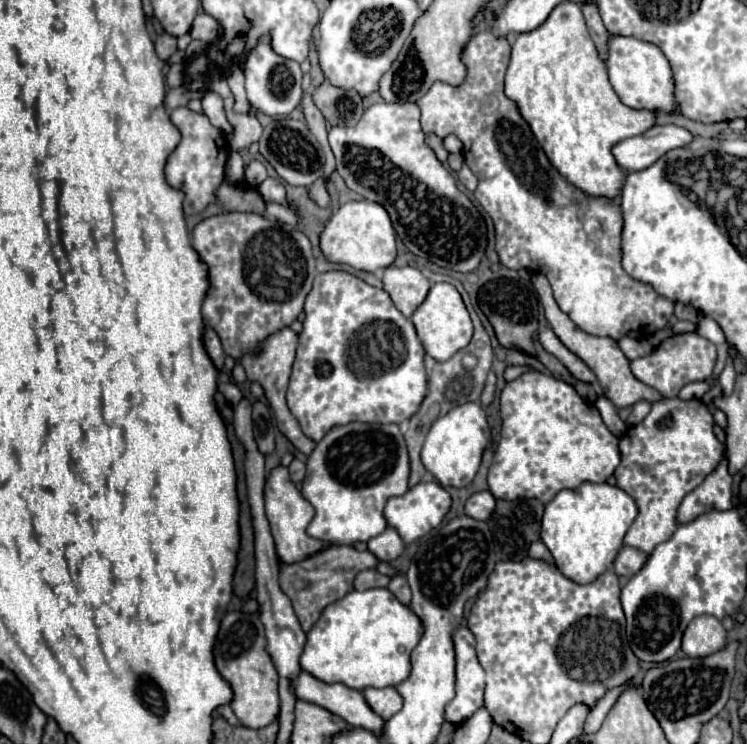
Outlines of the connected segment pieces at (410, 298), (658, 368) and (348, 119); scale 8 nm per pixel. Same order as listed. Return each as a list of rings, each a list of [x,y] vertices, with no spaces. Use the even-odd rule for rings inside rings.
[[[388,267],[384,271],[384,291],[392,297],[394,305],[404,317],[412,317],[412,313],[422,305],[430,291],[430,281],[416,267]]]
[[[682,333],[668,337],[660,347],[654,349],[650,357],[640,357],[630,361],[630,369],[636,379],[658,389],[664,397],[676,397],[680,387],[692,381],[704,381],[712,375],[716,363],[716,345],[698,333]]]
[[[324,81],[314,91],[312,99],[330,125],[354,127],[362,117],[362,99],[356,91],[344,91]]]

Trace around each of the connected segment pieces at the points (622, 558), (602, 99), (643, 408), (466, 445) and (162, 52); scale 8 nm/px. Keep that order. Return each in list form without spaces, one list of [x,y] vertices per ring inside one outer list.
[[[622,547],[616,561],[614,561],[614,571],[622,577],[632,577],[642,569],[642,563],[646,563],[648,555],[634,549],[634,547]]]
[[[562,1],[558,7],[552,9],[548,19],[536,27],[534,31],[526,31],[522,35],[516,35],[512,43],[512,57],[506,71],[506,87],[504,93],[510,101],[516,103],[520,115],[530,125],[534,137],[542,145],[546,157],[550,163],[576,187],[580,187],[584,193],[592,197],[618,197],[624,181],[624,171],[616,165],[610,149],[614,143],[640,135],[646,129],[654,125],[654,113],[650,111],[636,111],[626,107],[616,91],[610,87],[606,65],[600,61],[596,47],[590,39],[589,31],[580,5],[572,1]]]
[[[638,401],[636,405],[634,405],[634,409],[632,409],[632,413],[630,413],[630,417],[628,417],[628,425],[632,427],[632,425],[638,425],[646,415],[648,415],[648,411],[650,411],[650,403],[648,401]]]
[[[470,401],[454,407],[444,417],[434,421],[422,447],[422,463],[444,487],[466,487],[468,483],[472,483],[480,467],[482,451],[486,449],[488,441],[490,441],[490,425],[486,409],[484,405]]]
[[[168,33],[158,35],[158,39],[156,39],[154,45],[156,45],[156,53],[158,53],[158,57],[162,61],[168,61],[176,53],[176,37],[172,37]]]

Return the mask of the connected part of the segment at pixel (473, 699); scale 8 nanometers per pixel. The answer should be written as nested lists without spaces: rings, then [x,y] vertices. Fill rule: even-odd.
[[[468,627],[454,631],[454,651],[456,651],[456,695],[446,705],[446,721],[460,725],[478,707],[484,705],[484,669],[478,663],[474,649],[474,635]]]

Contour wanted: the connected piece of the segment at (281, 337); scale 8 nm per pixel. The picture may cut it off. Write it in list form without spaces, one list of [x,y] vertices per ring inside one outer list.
[[[284,327],[282,331],[270,335],[270,339],[266,339],[262,345],[260,345],[260,353],[258,355],[244,355],[240,359],[242,367],[246,369],[246,377],[248,381],[256,381],[262,385],[264,393],[266,393],[266,399],[278,419],[278,429],[292,441],[292,445],[302,451],[304,455],[310,455],[312,449],[316,447],[316,443],[306,437],[296,421],[296,417],[290,413],[288,405],[286,405],[286,387],[288,387],[288,377],[290,377],[290,369],[292,369],[292,361],[294,361],[294,351],[296,351],[296,345],[298,345],[298,337],[296,333],[290,329],[290,327]]]

